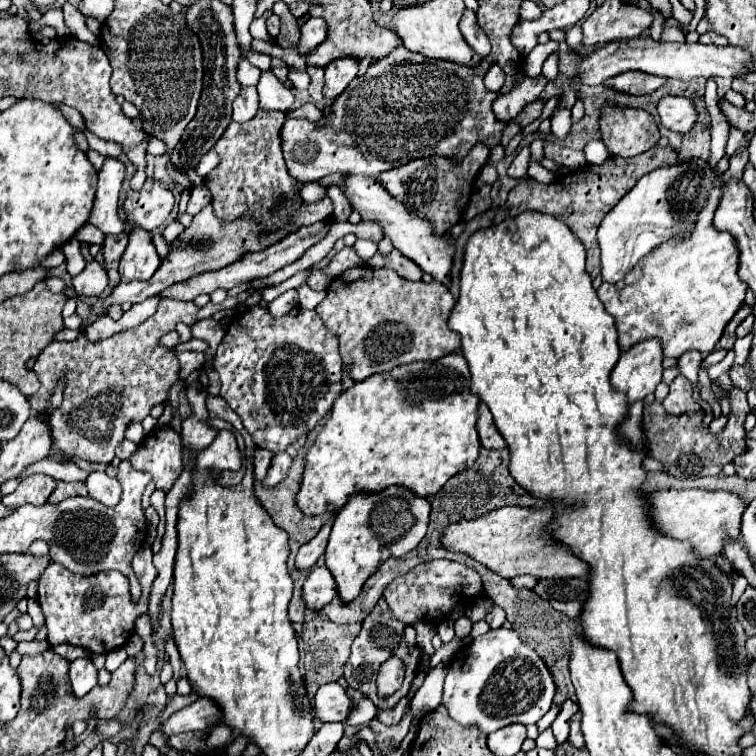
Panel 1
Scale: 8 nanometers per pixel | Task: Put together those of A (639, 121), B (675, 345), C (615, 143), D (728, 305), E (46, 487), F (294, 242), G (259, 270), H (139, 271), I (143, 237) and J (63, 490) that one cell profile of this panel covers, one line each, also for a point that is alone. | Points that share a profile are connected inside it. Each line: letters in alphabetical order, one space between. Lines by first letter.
A C
B D
E
F G
H I
J

